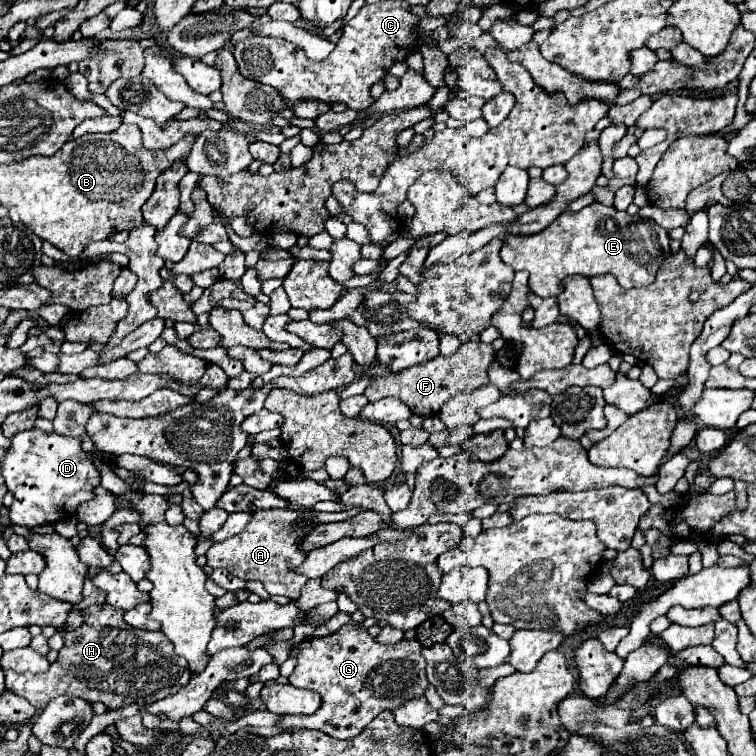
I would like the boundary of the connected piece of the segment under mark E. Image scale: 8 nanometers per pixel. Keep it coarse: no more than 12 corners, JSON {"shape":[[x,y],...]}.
{"shape":[[599,202],[501,238],[539,298],[567,276],[655,280],[669,234]]}

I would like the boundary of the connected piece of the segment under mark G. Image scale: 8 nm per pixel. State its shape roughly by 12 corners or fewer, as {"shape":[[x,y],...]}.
{"shape":[[357,622],[303,640],[289,684],[319,692],[277,728],[355,738],[425,694],[417,640]]}

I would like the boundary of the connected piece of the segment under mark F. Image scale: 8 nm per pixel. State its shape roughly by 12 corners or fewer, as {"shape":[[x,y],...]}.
{"shape":[[461,344],[391,374],[365,372],[369,402],[401,398],[417,416],[433,416],[455,394],[489,384],[495,350]]}

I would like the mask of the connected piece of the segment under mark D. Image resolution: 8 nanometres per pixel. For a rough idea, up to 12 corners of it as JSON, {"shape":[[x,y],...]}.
{"shape":[[17,432],[3,456],[11,522],[55,524],[95,498],[81,440]]}

